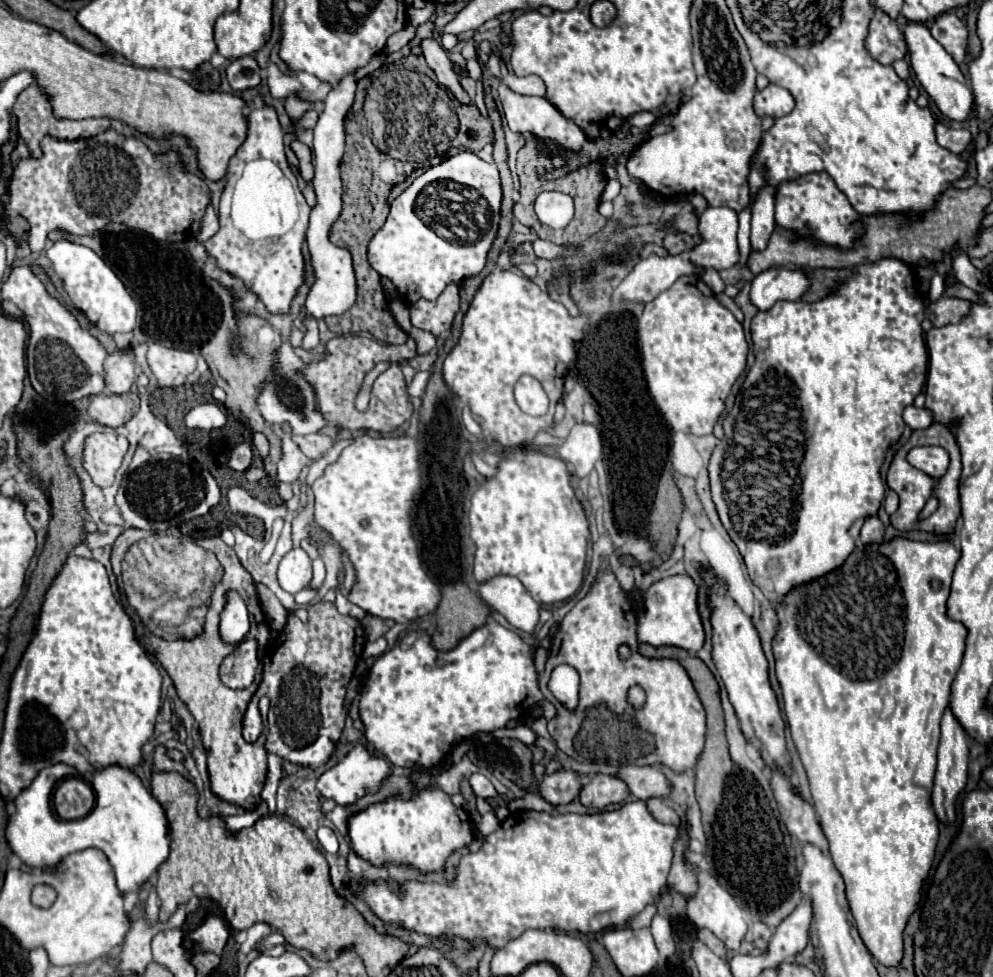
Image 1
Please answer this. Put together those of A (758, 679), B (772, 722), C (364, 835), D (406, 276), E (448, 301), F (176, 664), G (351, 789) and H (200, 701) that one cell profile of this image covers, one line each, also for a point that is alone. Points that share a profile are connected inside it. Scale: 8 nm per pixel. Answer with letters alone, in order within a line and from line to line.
A B
C
D
E
F H
G

